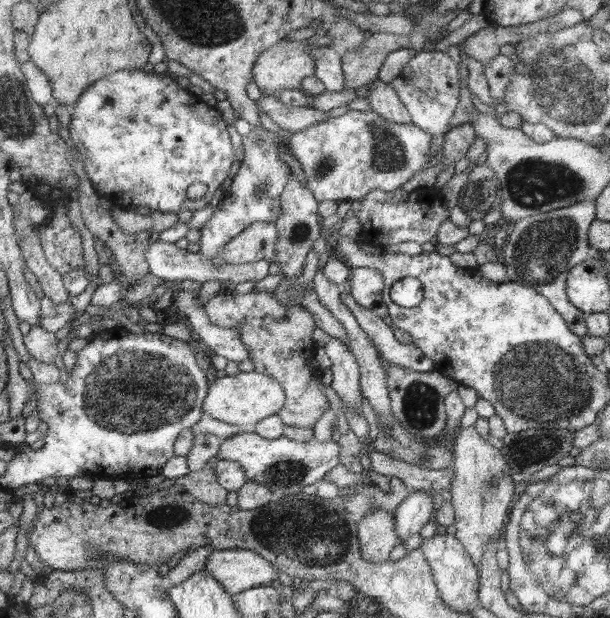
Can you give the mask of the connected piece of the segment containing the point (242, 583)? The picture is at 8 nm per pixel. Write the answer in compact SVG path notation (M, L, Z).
M212 549L204 571L236 596L252 588L276 585L280 570L265 557L246 549Z

